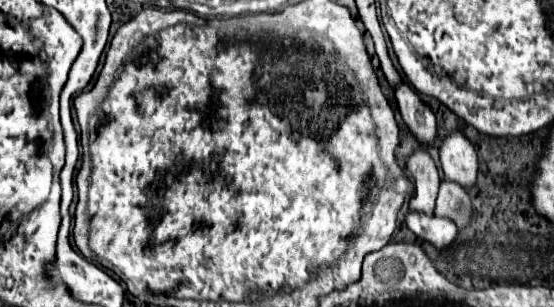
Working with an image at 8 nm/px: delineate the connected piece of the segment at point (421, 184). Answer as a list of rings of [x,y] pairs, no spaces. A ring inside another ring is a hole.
[[[418,148],[408,156],[406,174],[414,186],[414,194],[410,198],[410,210],[422,210],[426,214],[432,214],[440,184],[440,174],[428,150]]]

